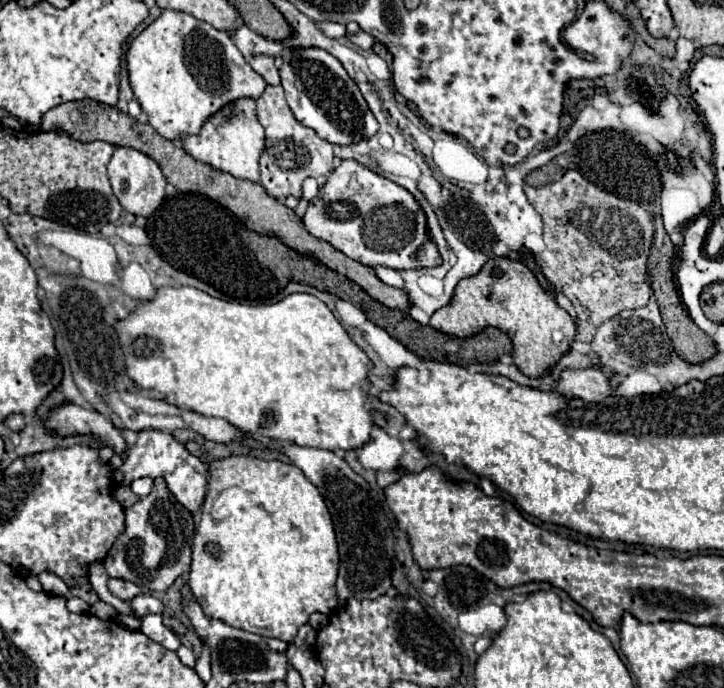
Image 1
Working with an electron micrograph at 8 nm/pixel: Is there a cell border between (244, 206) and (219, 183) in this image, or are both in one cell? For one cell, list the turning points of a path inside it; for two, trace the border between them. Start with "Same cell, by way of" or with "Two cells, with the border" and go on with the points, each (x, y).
Same cell, by way of (232, 203)

